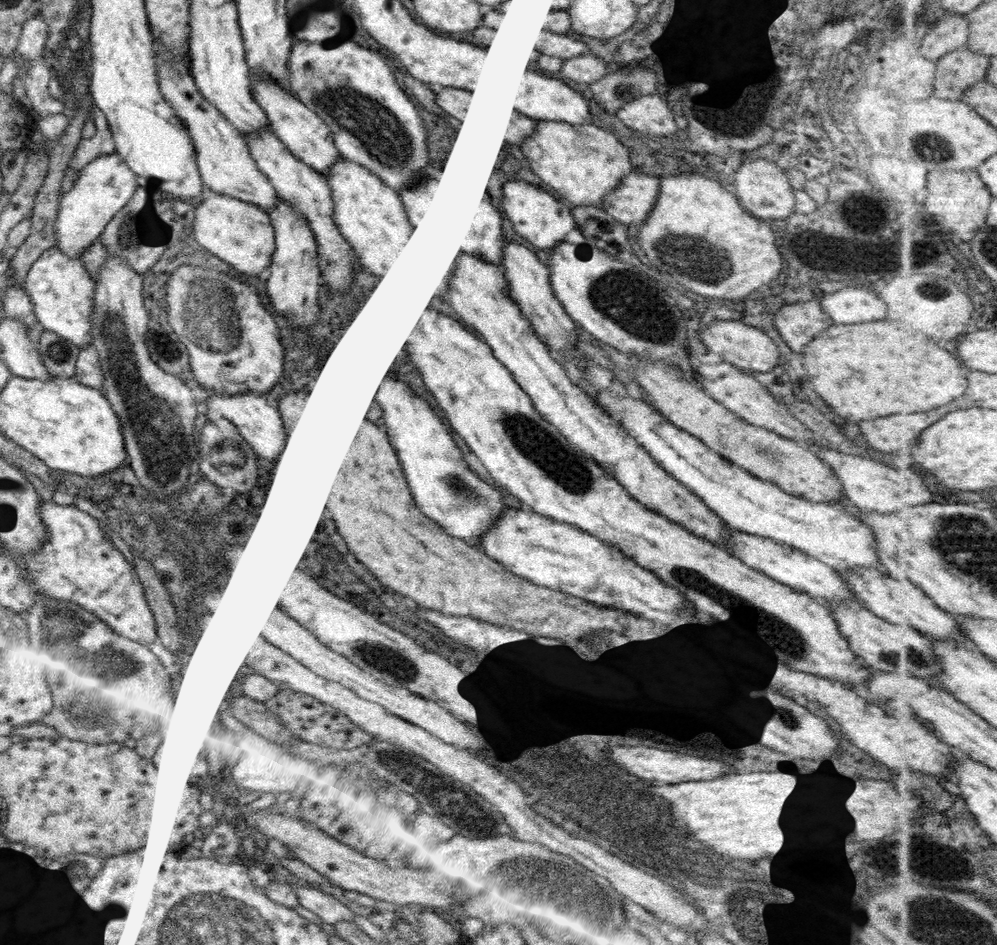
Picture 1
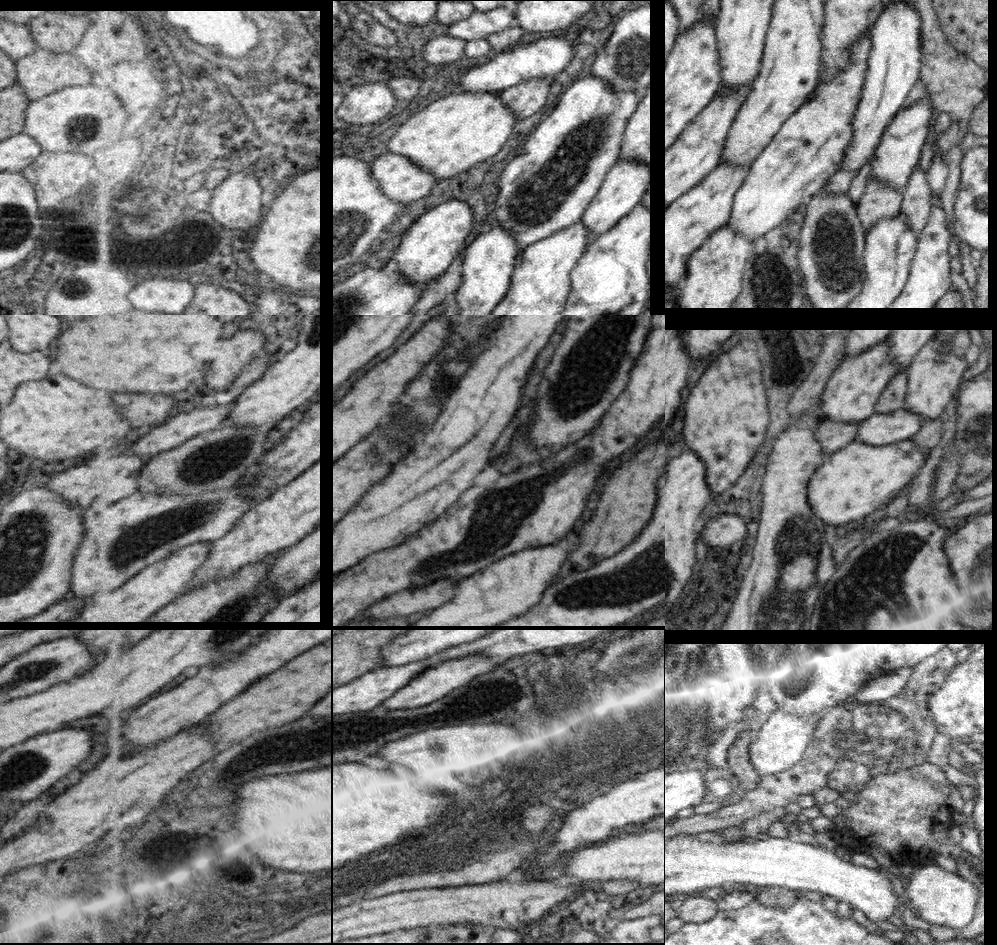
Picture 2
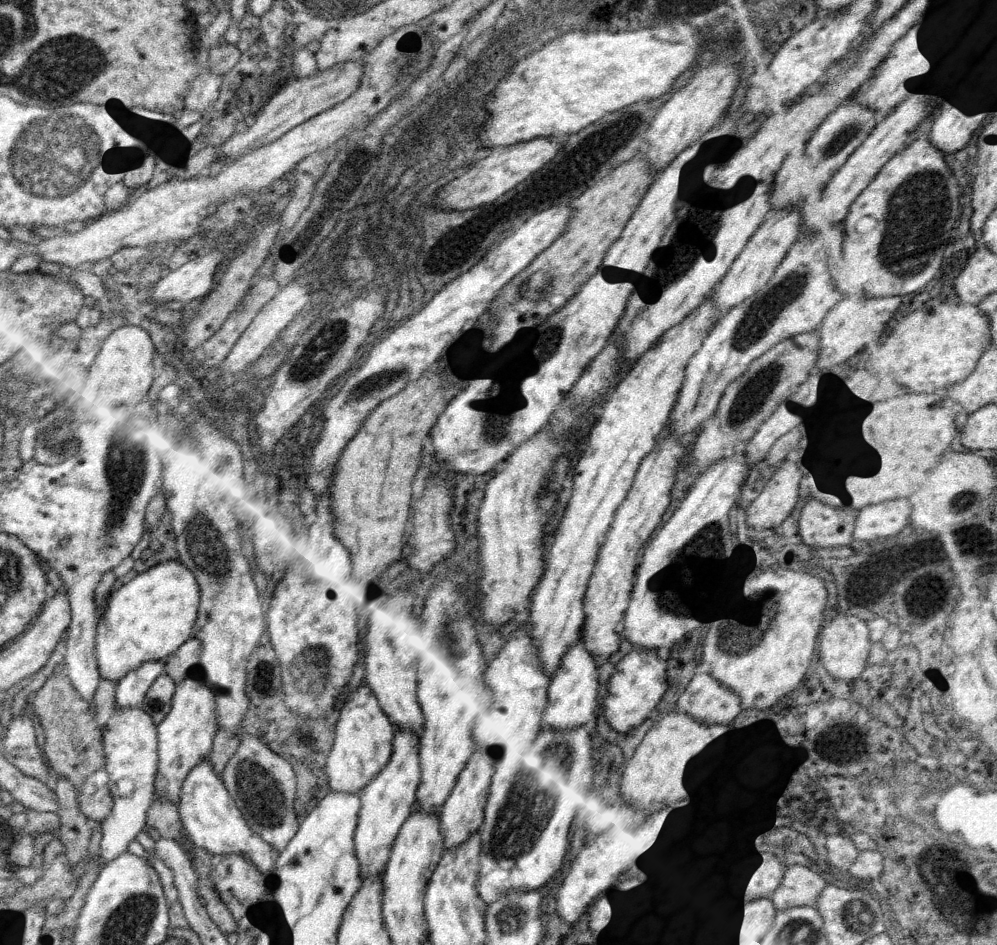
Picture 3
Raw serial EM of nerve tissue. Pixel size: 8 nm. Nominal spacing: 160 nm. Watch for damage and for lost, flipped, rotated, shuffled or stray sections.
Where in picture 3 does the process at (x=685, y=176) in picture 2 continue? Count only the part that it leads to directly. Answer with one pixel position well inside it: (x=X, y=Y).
(x=419, y=846)

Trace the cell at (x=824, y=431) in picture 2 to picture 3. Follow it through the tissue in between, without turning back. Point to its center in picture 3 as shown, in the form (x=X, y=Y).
(x=185, y=659)

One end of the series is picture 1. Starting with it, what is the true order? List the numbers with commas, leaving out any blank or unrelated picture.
1, 3, 2

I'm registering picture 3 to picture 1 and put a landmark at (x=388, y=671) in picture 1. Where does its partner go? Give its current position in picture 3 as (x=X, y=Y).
(x=321, y=339)

